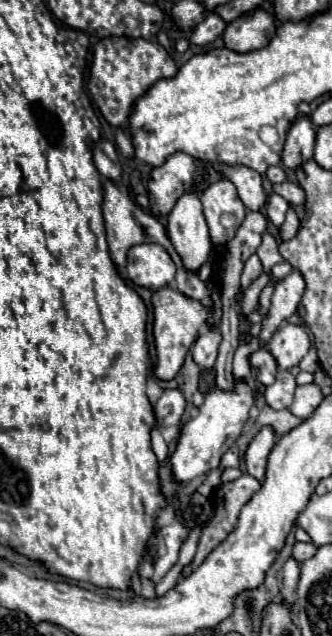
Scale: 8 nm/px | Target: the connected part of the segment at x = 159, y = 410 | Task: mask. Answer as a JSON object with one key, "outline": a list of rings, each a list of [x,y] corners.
{"outline":[[[164,390],[158,398],[154,412],[158,418],[158,426],[172,426],[178,424],[184,412],[184,396],[180,390]]]}

